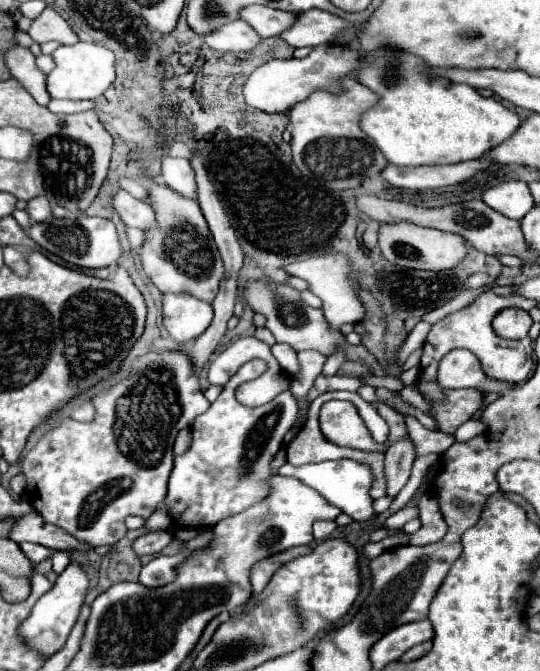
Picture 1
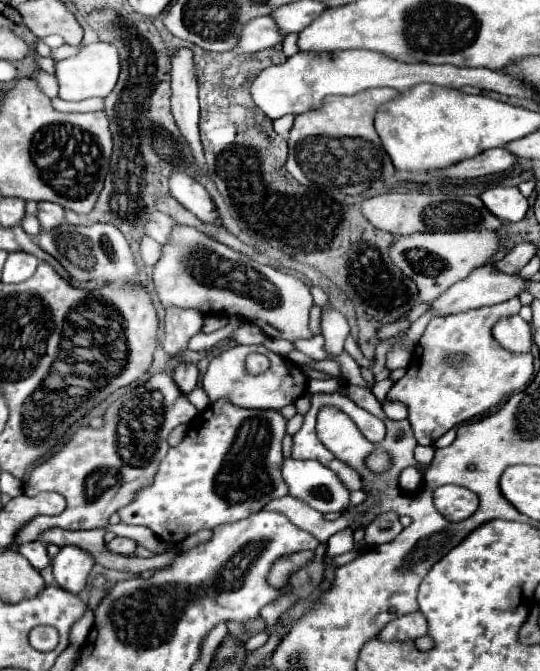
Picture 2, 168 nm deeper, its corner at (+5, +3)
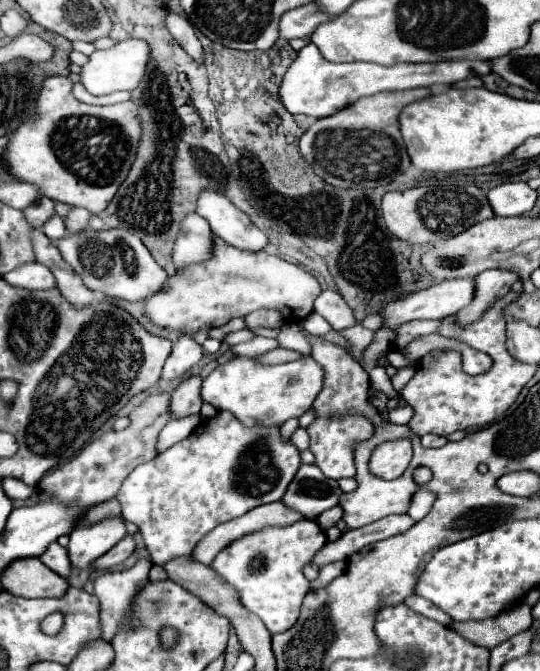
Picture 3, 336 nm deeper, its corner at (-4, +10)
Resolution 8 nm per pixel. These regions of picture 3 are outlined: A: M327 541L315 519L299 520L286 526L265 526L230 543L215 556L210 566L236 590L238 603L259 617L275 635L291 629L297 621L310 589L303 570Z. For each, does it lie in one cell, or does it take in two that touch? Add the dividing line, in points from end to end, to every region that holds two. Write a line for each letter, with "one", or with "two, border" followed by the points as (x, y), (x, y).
A: one

